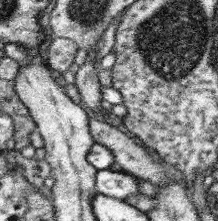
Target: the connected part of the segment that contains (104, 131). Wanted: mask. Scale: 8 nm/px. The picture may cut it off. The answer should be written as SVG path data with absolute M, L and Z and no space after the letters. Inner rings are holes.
M88 115L88 131L94 143L98 143L103 147L106 147L113 154L113 161L125 174L131 174L134 177L147 180L153 185L162 186L167 182L174 182L169 179L169 175L165 172L165 169L161 167L161 161L156 158L157 162L153 162L152 153L145 149L143 146L139 146L131 138L127 137L120 130L117 130L115 126L107 124L99 117Z

